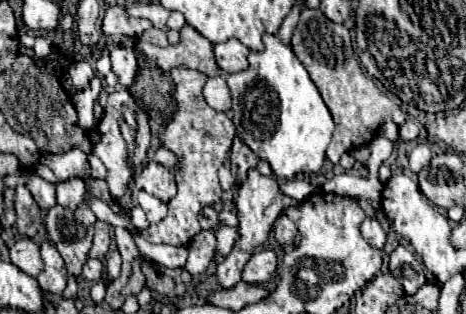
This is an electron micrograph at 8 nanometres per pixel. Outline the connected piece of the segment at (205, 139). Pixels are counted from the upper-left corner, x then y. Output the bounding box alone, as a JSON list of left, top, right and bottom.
[141,69,235,247]

